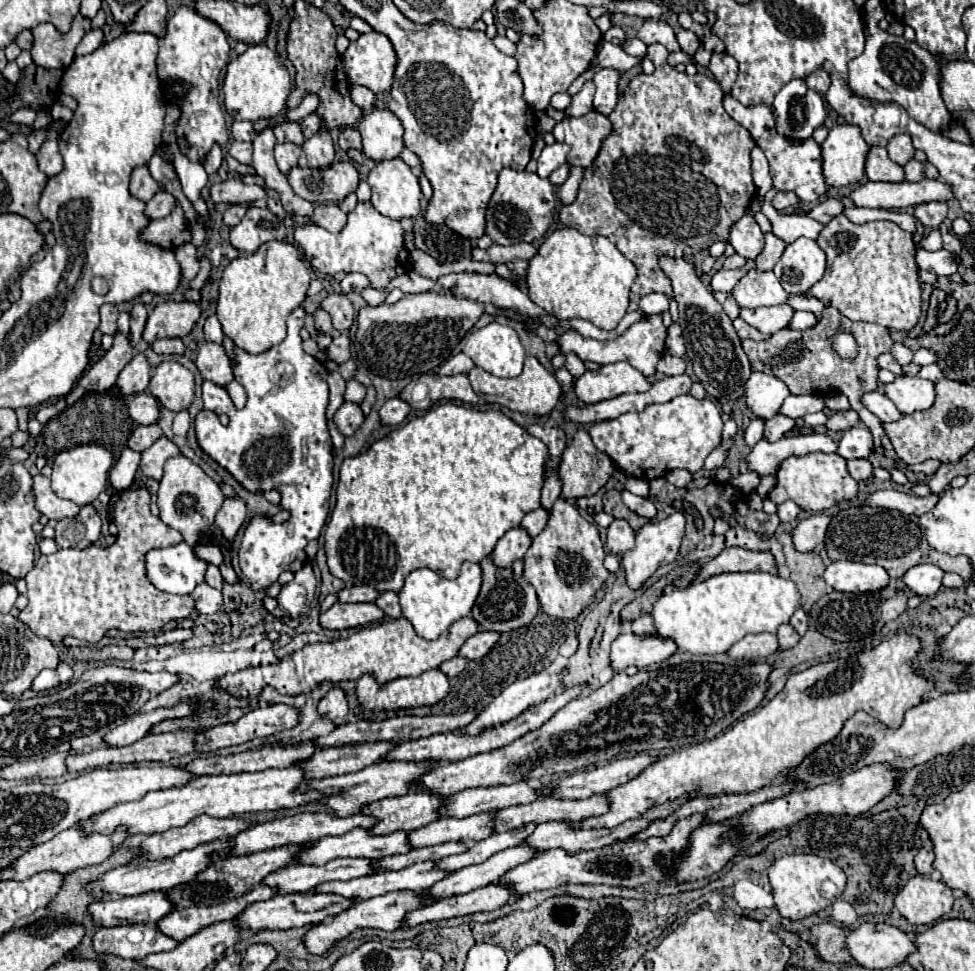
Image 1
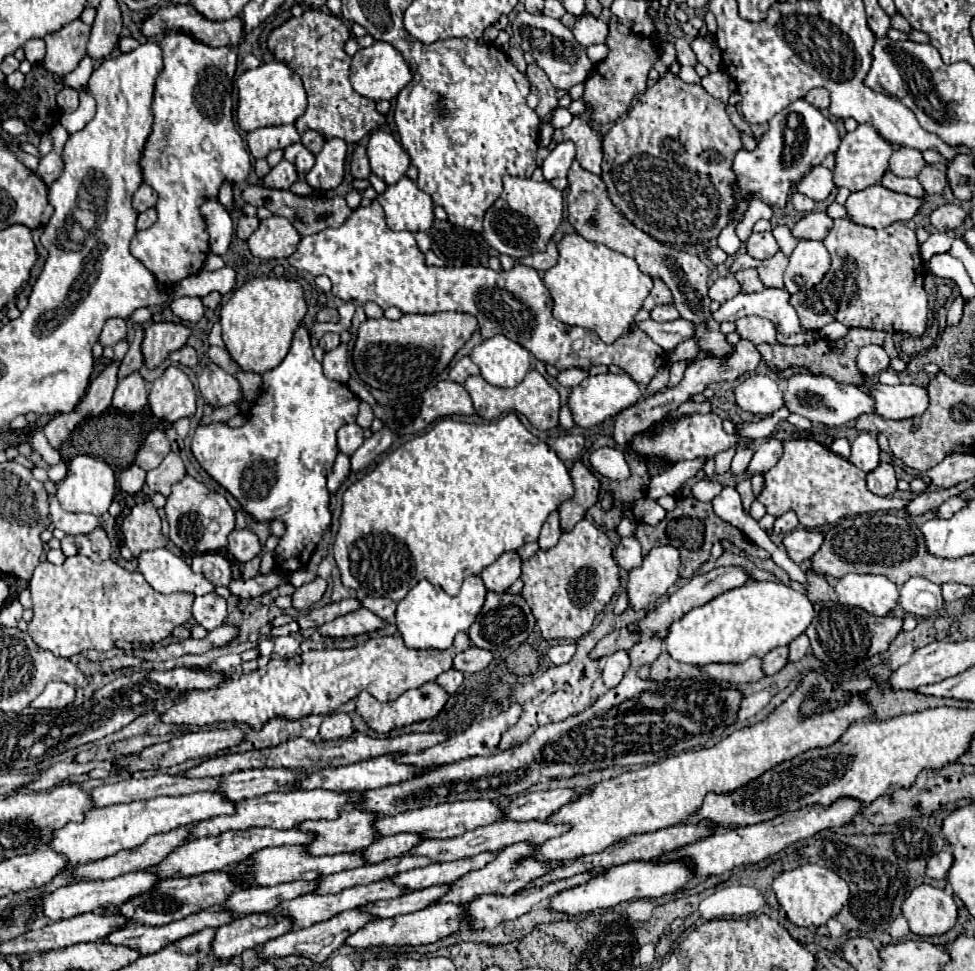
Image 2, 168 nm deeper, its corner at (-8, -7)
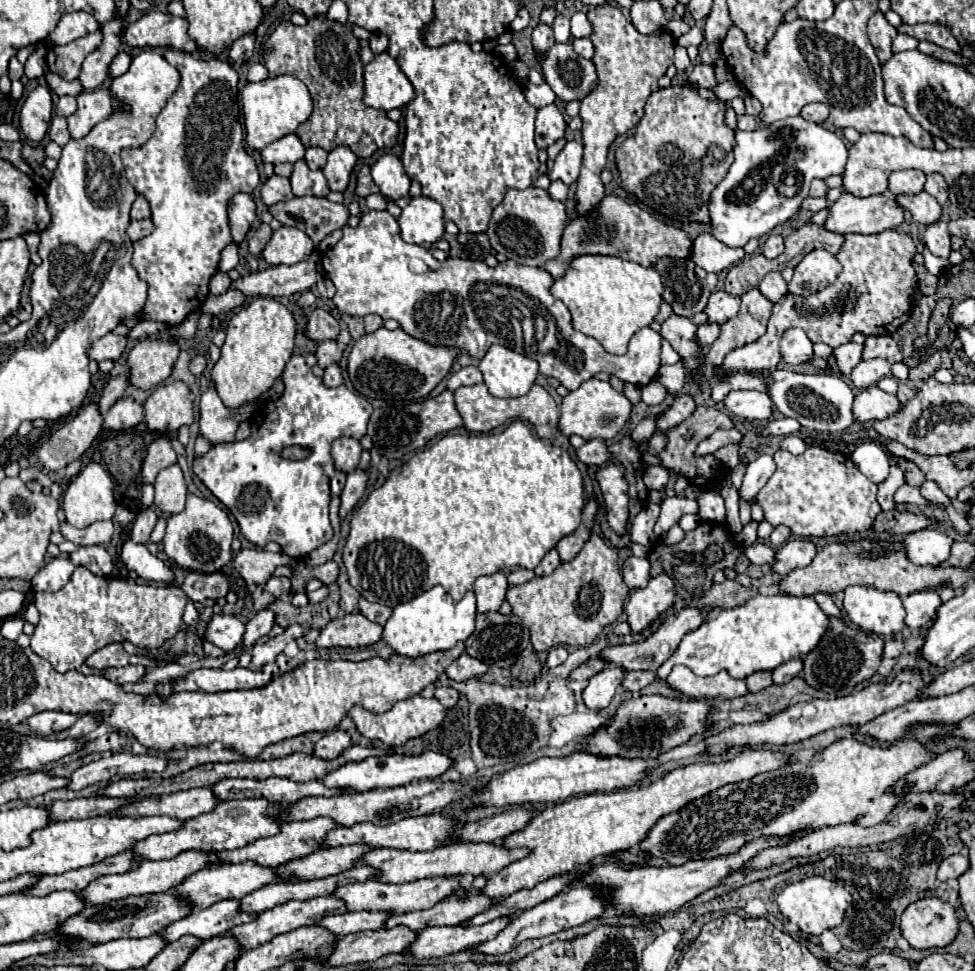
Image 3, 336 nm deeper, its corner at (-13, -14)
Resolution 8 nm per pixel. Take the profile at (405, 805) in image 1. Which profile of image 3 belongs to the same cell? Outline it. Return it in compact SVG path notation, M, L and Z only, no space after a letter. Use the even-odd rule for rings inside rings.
M314 818L314 820L302 820L302 822L286 822L280 826L280 832L276 836L270 836L270 838L260 838L244 848L238 848L238 850L228 850L228 852L214 852L216 858L220 860L218 866L222 864L238 864L238 862L256 862L264 868L276 868L292 858L302 858L306 854L312 854L322 846L322 838L326 832L330 832L332 828L336 828L336 822L332 822L330 818Z

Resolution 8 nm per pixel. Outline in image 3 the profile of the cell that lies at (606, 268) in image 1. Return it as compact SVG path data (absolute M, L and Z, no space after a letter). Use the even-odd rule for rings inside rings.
M578 256L570 262L566 276L556 280L552 286L552 296L562 300L570 314L572 314L572 324L578 332L596 338L606 352L610 354L624 354L628 348L630 338L644 326L650 326L656 318L656 314L660 312L660 302L662 302L662 280L660 274L654 268L644 268L636 262L630 260L622 260L622 258L614 258L614 256Z

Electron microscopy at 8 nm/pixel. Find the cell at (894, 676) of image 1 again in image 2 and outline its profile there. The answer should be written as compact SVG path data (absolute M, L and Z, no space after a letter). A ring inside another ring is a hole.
M809 671L789 699L775 707L765 721L733 731L715 747L679 753L639 771L629 771L615 779L601 781L577 801L561 807L549 817L549 821L569 823L571 831L537 845L535 857L545 861L573 861L589 853L599 853L605 847L627 839L629 835L659 831L683 823L691 813L699 811L699 805L703 805L703 797L707 793L733 793L735 789L751 783L755 777L761 777L767 769L779 765L779 761L789 761L807 749L833 745L853 721L873 719L875 709L871 703L867 703L865 693L875 685L875 679L869 675L851 681L829 681L821 671ZM811 697L815 697L821 705L827 705L827 709L803 717L801 705Z

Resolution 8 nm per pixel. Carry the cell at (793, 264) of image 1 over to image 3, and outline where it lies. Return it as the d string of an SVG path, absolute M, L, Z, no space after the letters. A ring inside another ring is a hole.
M812 250L794 268L794 278L790 280L788 290L796 296L812 296L830 286L840 272L842 268L834 254L828 250Z

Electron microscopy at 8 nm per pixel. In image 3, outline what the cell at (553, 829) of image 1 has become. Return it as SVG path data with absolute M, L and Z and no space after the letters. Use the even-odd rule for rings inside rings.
M478 876L474 880L474 892L470 892L464 898L458 898L456 894L448 896L446 900L442 900L440 904L434 904L432 908L420 910L420 912L408 912L408 914L392 914L386 920L386 928L394 928L394 926L408 926L414 932L420 932L420 928L426 926L458 926L464 920L484 912L486 908L490 908L492 904L496 904L494 900L490 900L488 896L484 896L480 890L486 884L486 876Z

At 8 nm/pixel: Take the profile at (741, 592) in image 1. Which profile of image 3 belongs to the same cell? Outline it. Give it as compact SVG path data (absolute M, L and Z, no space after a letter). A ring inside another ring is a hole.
M756 594L746 604L732 610L720 610L710 622L688 632L672 658L658 668L656 680L664 680L676 664L688 666L698 676L712 676L720 670L726 670L732 678L746 678L760 670L772 672L780 664L794 658L804 658L812 652L826 630L828 616L812 596L798 598L784 594Z

